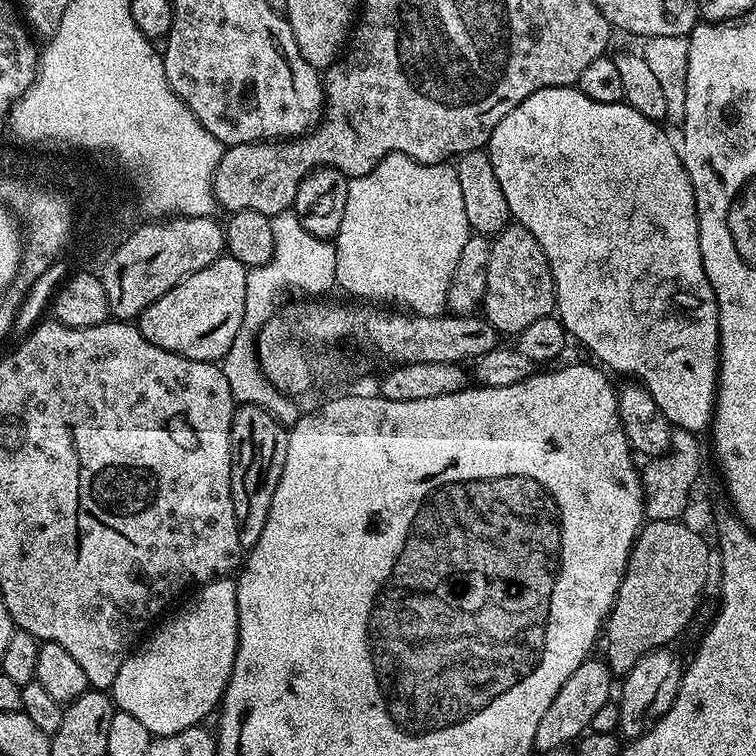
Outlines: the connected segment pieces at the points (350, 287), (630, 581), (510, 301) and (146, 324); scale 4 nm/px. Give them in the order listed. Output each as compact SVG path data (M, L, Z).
M394 154L387 155L380 160L378 166L370 174L351 177L348 181L345 213L342 214L342 226L338 226L338 234L334 237L336 246L336 257L338 266L336 267L336 283L339 291L349 292L349 297L369 296L369 301L393 300L393 305L407 310L409 313L418 316L442 316L445 315L448 306L448 291L450 282L448 281L454 274L454 266L458 266L458 258L462 255L462 246L466 246L470 229L467 223L466 206L463 205L462 186L459 185L458 174L453 165L424 164L418 163L408 155Z
M648 520L636 536L620 589L606 621L606 663L613 677L623 678L647 652L671 645L671 640L683 634L684 627L691 622L700 604L700 595L708 584L708 544L684 523L680 520Z
M509 226L492 240L490 250L490 266L486 270L486 294L482 305L483 319L489 320L497 333L512 332L519 334L530 326L530 322L538 322L538 318L553 315L556 306L556 291L550 274L550 266L546 262L546 254L542 254L542 246L530 234L530 230L519 226Z
M227 254L210 266L190 274L174 290L166 290L158 302L146 306L138 318L140 332L162 350L184 356L188 360L223 361L230 342L242 326L242 306L246 306L248 269Z

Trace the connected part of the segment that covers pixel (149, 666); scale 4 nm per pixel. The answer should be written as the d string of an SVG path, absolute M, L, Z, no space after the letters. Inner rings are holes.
M211 580L197 592L200 593L197 594L192 609L182 609L173 620L166 621L156 633L153 631L135 651L124 657L110 689L117 709L126 714L134 714L134 718L138 718L138 722L142 722L142 726L146 726L153 737L178 734L187 728L197 727L211 712L213 715L220 707L228 679L234 670L238 650L236 580Z

